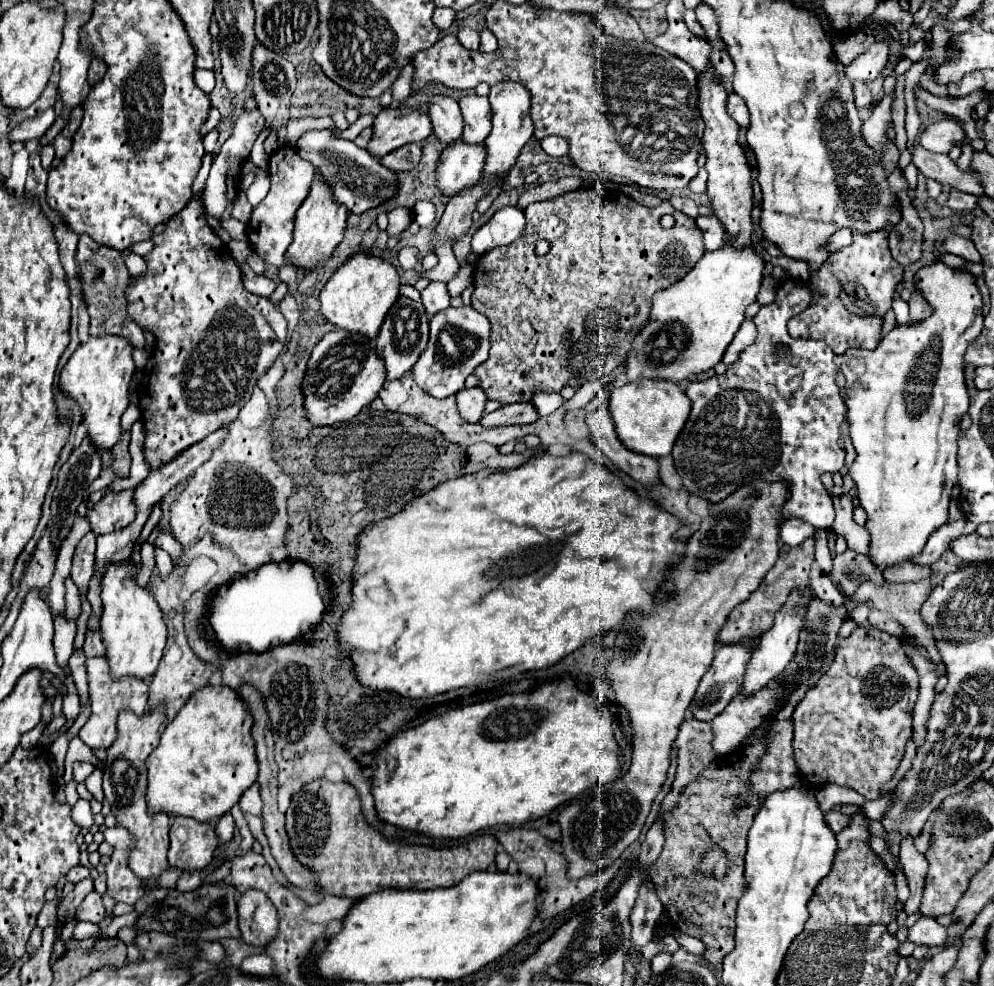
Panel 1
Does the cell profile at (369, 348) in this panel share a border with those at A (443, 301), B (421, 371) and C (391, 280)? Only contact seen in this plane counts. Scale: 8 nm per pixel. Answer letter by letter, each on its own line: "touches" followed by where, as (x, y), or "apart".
A: apart
B: apart
C: touches (354, 331)

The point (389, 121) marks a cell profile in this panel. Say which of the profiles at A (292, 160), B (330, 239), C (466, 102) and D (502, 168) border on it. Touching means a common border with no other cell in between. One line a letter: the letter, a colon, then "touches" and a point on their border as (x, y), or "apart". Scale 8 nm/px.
A: apart
B: apart
C: apart
D: apart

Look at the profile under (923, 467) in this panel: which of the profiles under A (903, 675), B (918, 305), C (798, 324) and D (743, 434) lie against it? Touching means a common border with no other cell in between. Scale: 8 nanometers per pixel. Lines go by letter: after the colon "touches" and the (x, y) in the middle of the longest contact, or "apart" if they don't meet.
A: apart
B: touches (924, 302)
C: touches (863, 348)
D: touches (844, 402)

